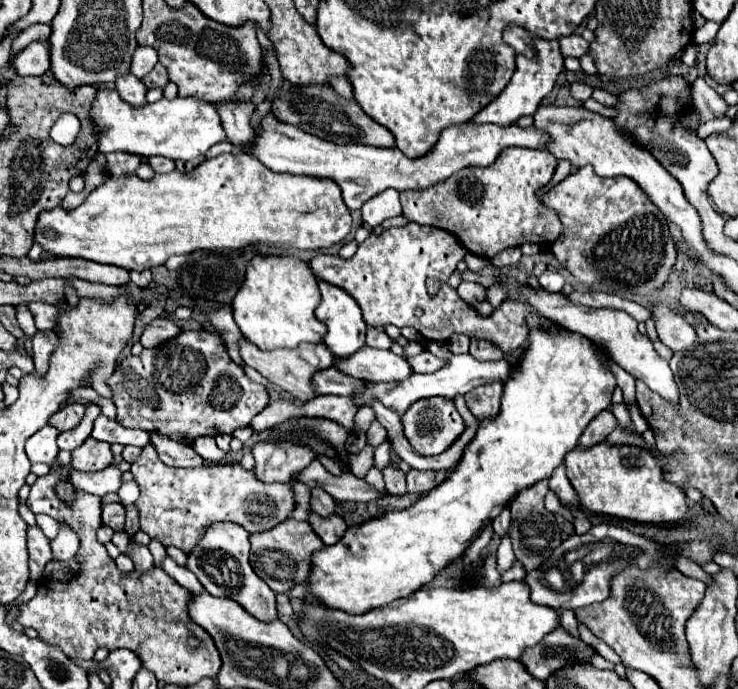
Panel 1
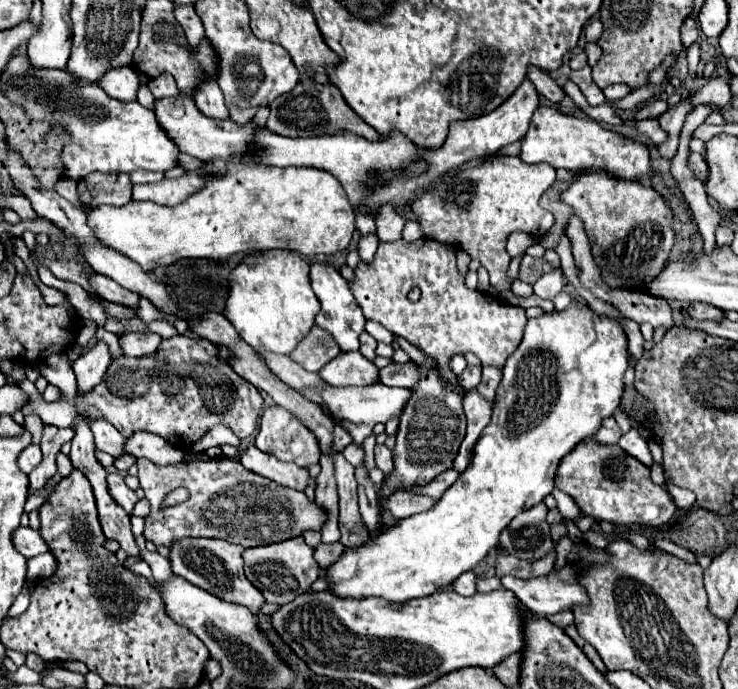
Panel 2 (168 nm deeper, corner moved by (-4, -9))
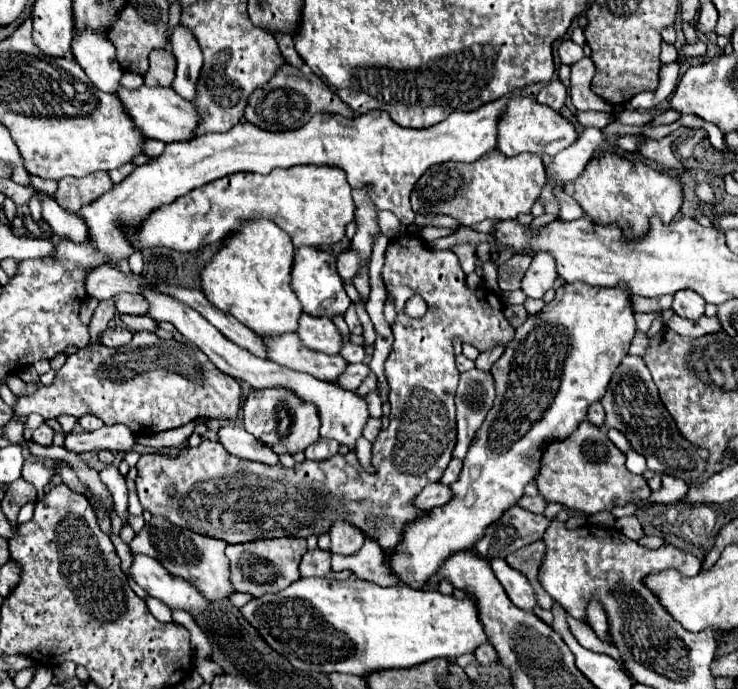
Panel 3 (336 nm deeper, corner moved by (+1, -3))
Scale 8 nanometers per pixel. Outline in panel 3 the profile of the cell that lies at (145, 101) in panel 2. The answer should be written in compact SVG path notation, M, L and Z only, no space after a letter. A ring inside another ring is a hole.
M126 72L124 76L122 76L122 82L120 82L124 88L128 88L128 90L134 90L134 88L140 88L142 84L144 84L144 76L140 76L140 74L134 74L134 72Z

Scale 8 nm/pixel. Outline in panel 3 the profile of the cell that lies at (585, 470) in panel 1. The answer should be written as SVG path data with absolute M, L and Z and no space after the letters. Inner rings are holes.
M584 420L566 440L546 446L536 484L548 502L560 502L564 508L582 512L586 516L604 510L612 512L614 508L630 502L644 504L652 490L642 476L628 472L624 462L626 454L620 452L618 446L606 436L606 430Z

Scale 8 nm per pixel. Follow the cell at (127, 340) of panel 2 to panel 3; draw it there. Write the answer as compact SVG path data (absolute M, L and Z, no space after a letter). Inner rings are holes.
M114 328L114 330L106 330L104 336L102 336L102 344L104 346L110 346L110 348L122 348L124 344L128 344L132 340L132 332L128 328Z

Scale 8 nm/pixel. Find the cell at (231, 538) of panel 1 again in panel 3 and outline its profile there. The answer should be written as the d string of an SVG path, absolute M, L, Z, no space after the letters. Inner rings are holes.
M152 516L152 520L148 522L148 536L146 536L146 524L144 524L142 532L136 534L134 540L130 542L130 548L134 554L156 558L170 574L182 576L194 586L198 586L208 600L226 600L230 598L230 594L236 592L234 586L230 584L230 560L226 560L226 554L224 554L226 546L228 544L224 540L194 534L192 530L178 528L160 516Z

